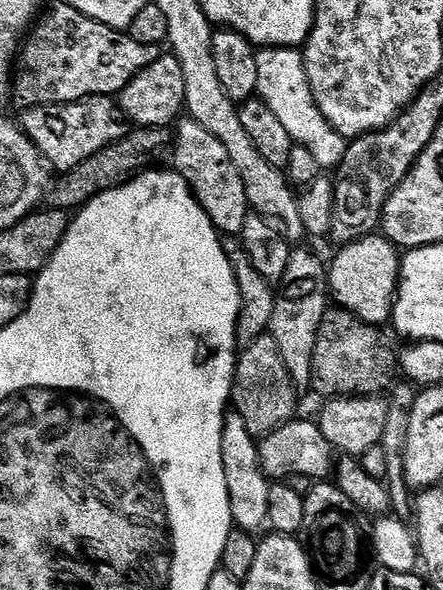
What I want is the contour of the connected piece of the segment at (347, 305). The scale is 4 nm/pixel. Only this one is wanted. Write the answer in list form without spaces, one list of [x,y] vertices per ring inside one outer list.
[[[369,236],[351,242],[348,246],[340,246],[337,254],[333,256],[332,262],[327,267],[328,292],[331,301],[339,309],[349,310],[354,316],[358,316],[366,324],[383,327],[393,317],[393,306],[397,299],[397,286],[400,282],[401,251],[383,236]]]

